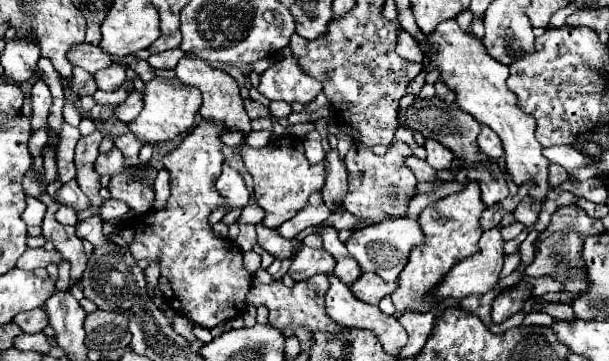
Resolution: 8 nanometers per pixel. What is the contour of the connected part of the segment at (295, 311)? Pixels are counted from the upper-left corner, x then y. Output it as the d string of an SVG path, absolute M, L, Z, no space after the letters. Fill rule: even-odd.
M312 276L308 280L296 282L292 288L284 286L282 282L272 282L272 284L252 284L248 294L246 294L246 304L248 306L268 306L270 316L268 324L274 328L290 328L293 331L298 326L304 326L312 332L316 330L326 330L326 332L342 332L344 326L338 326L330 316L324 312L324 294L326 294L326 276Z

